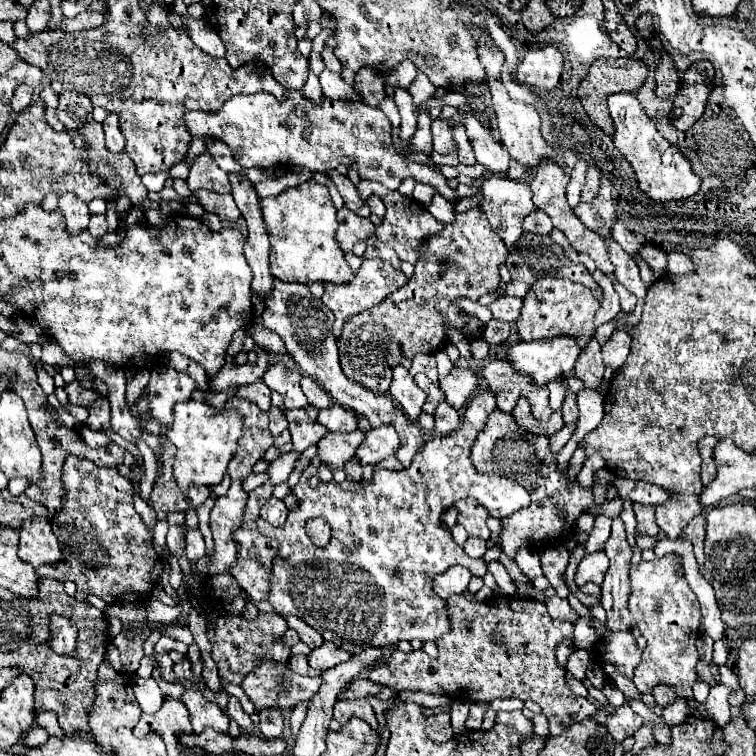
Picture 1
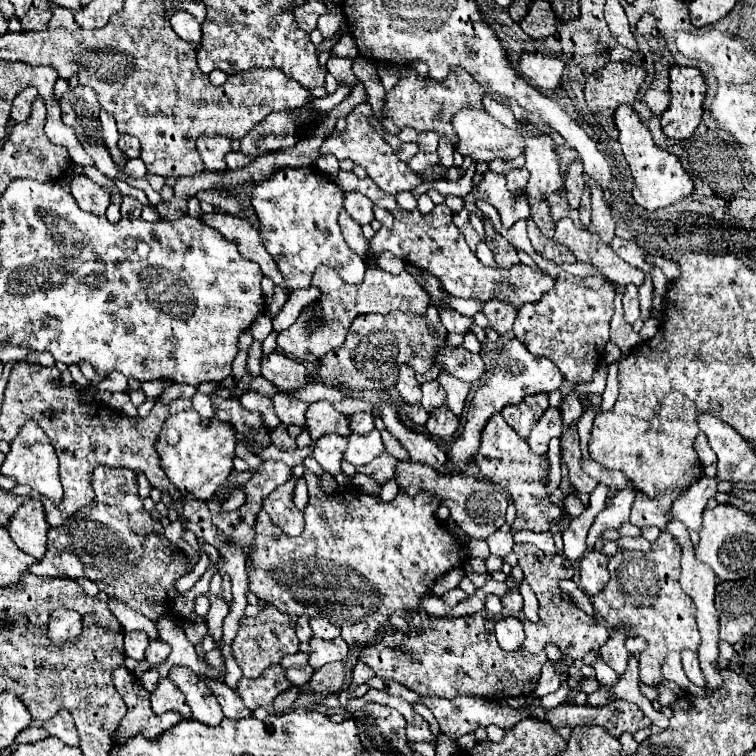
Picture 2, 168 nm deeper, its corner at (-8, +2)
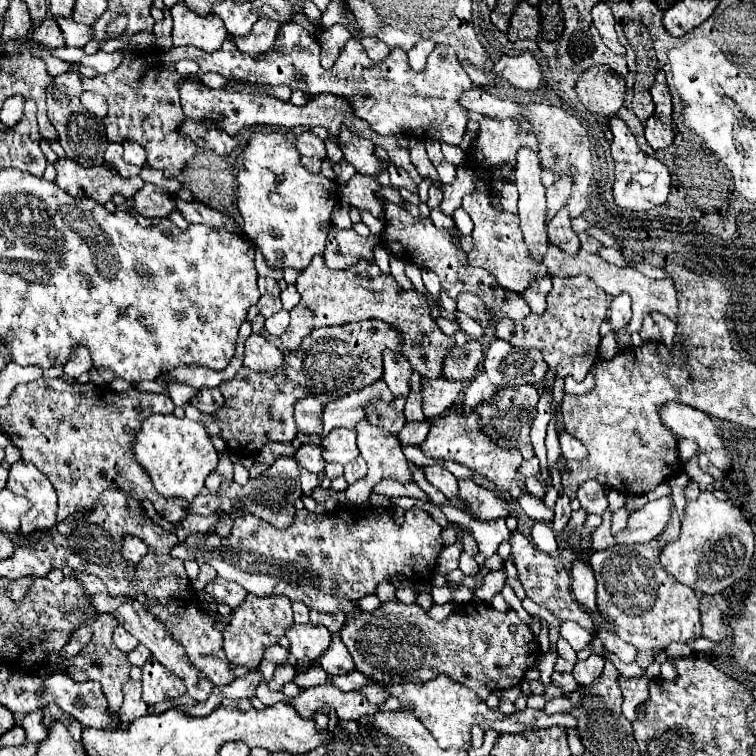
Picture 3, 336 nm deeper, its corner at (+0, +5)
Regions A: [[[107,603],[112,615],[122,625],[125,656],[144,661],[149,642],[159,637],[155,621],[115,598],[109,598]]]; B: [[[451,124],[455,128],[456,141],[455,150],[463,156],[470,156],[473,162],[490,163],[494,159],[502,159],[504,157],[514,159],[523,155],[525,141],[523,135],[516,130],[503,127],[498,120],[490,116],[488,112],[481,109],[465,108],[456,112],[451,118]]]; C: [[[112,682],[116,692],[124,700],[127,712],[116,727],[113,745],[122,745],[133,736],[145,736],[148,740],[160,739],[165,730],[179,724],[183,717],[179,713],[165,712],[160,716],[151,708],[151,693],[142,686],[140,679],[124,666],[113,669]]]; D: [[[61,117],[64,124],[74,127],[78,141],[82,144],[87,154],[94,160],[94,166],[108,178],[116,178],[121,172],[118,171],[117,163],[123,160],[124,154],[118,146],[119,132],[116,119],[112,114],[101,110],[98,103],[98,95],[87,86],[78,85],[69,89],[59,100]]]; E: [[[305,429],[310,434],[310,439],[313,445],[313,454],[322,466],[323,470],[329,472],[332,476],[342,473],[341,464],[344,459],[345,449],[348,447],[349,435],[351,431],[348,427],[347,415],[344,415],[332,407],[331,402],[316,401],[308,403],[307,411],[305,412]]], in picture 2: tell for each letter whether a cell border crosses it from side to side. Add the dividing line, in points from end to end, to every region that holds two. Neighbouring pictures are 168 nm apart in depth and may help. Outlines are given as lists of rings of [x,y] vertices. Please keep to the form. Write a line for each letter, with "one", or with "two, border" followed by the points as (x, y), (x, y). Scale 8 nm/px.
A: two, border (123, 631), (143, 630), (150, 640)
B: one
C: one
D: two, border (101, 110), (98, 114), (98, 119), (103, 142), (110, 157), (116, 163)
E: two, border (348, 437), (336, 433), (328, 433), (322, 435), (312, 444)

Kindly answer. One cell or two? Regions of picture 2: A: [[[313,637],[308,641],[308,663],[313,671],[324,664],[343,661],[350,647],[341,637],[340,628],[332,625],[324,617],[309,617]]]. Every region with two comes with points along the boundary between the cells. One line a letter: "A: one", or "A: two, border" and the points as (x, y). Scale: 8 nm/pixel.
A: two, border (313, 637), (324, 639), (340, 637)

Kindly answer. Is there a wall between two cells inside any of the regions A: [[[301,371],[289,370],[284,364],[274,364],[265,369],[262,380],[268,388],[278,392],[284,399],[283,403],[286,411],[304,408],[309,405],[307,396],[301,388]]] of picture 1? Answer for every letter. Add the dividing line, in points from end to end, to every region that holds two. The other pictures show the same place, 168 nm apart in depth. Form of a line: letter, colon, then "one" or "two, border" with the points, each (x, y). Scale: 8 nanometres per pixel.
A: one

